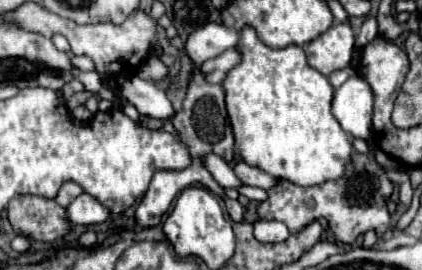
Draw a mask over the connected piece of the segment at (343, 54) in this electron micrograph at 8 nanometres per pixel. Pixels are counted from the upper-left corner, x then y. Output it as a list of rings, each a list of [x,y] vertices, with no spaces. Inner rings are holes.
[[[349,22],[333,24],[327,32],[305,44],[307,62],[319,70],[321,74],[331,74],[333,70],[341,70],[349,66],[351,52],[355,46],[355,36]]]

